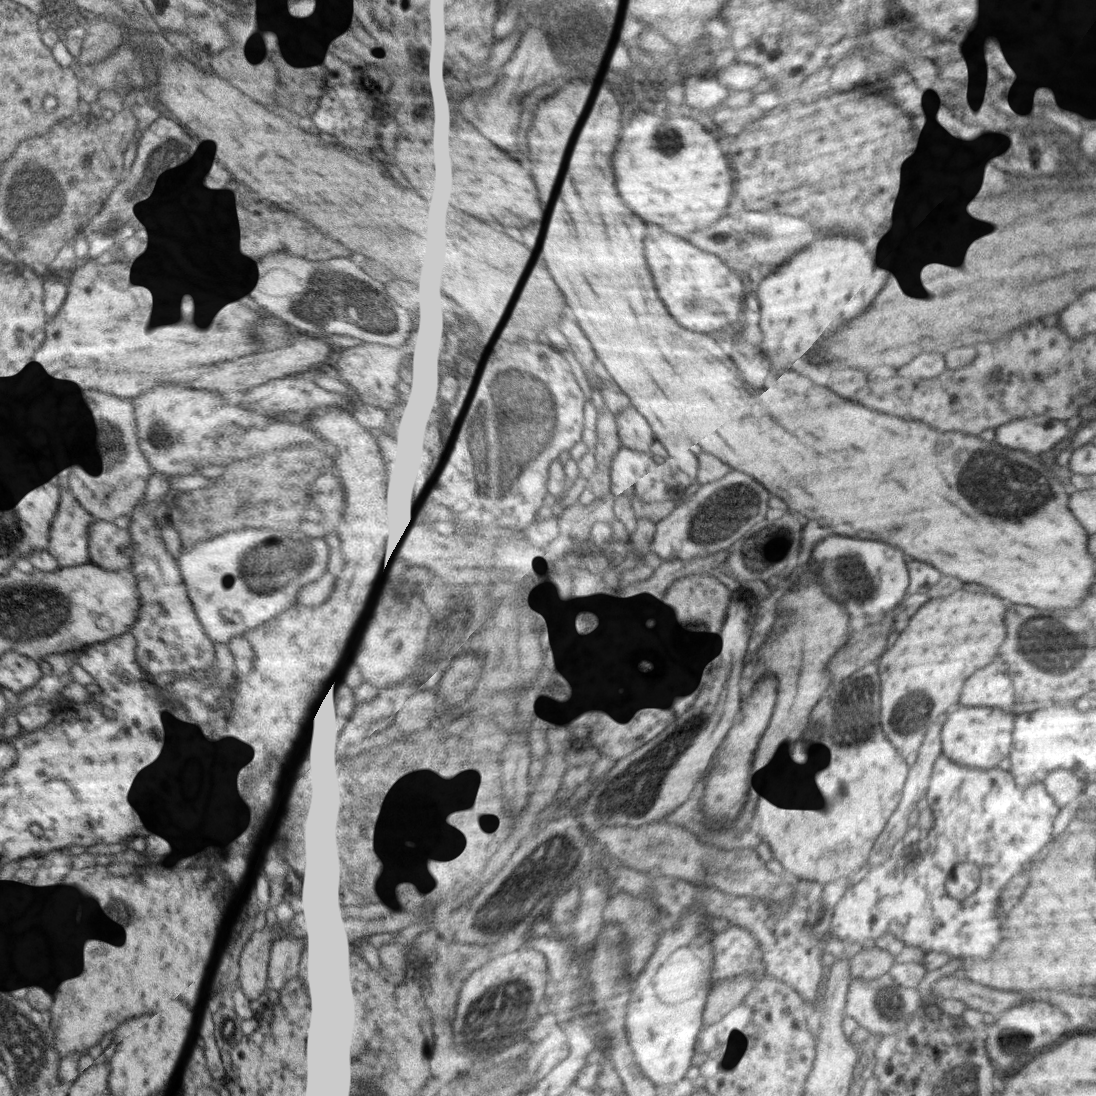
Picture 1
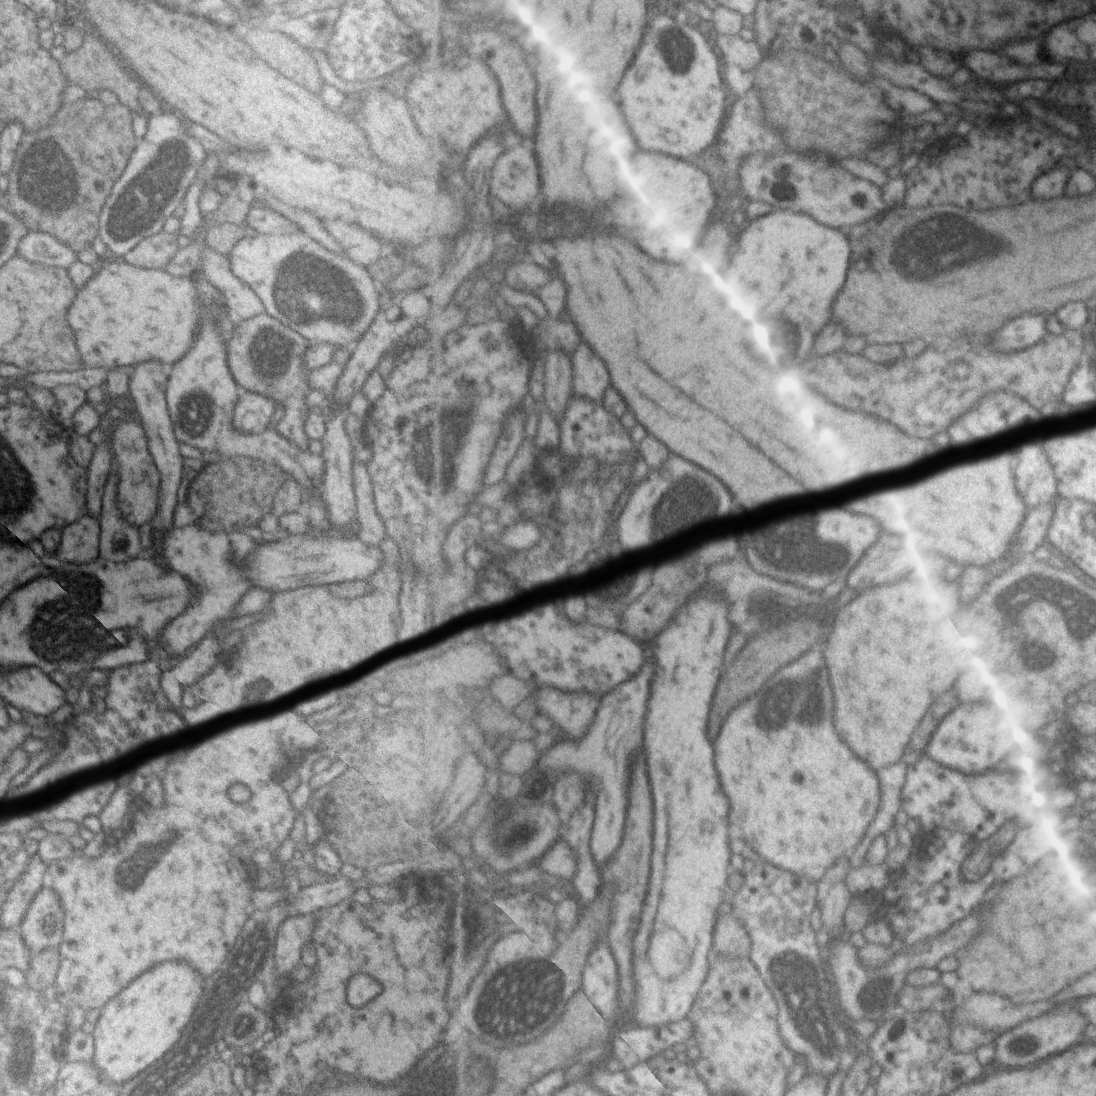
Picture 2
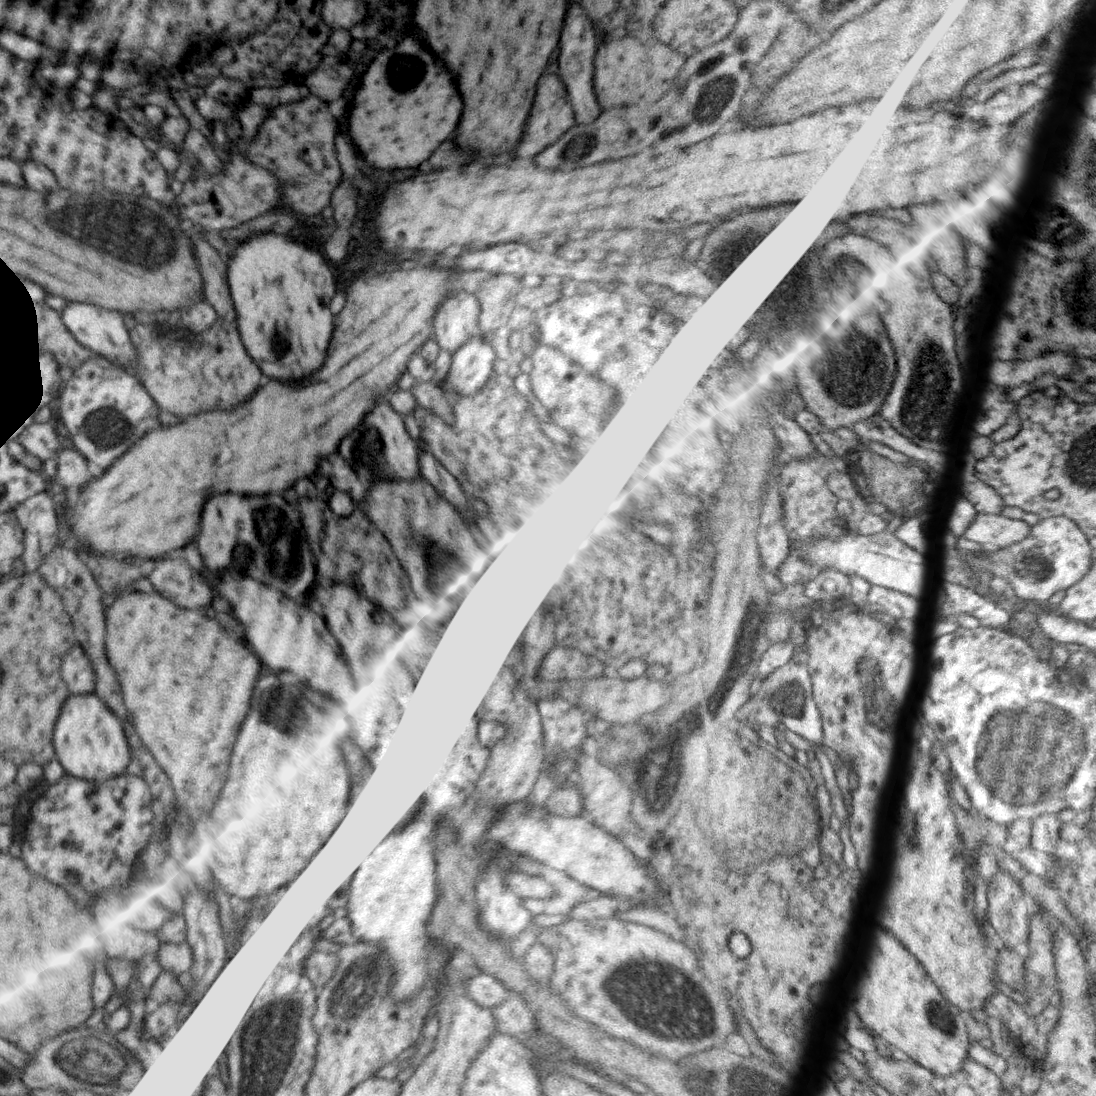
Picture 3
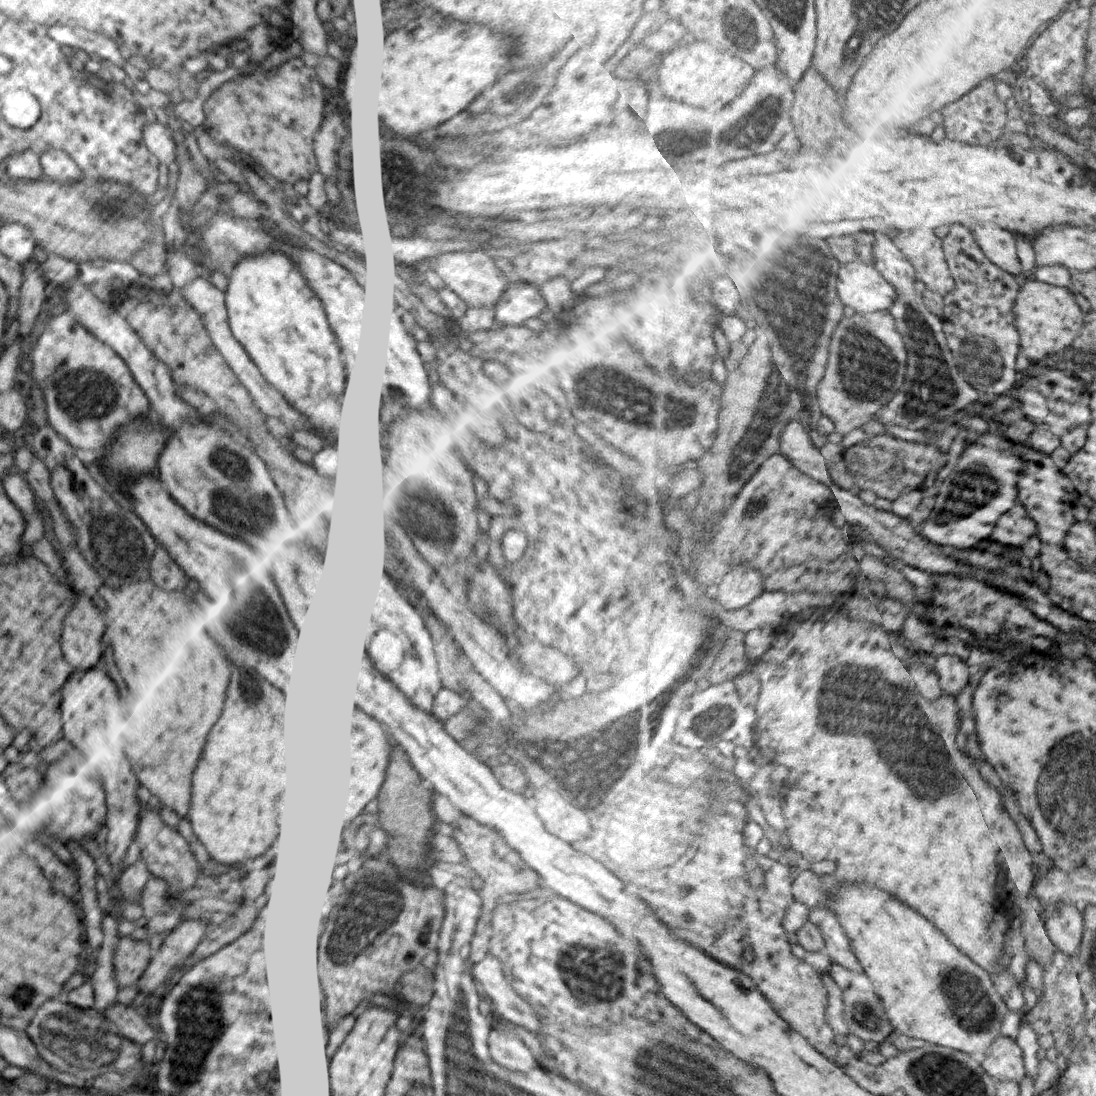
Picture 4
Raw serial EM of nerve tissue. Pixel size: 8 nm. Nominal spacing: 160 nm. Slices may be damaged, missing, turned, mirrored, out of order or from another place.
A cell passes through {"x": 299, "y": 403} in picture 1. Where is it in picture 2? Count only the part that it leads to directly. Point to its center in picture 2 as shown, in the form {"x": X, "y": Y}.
{"x": 251, "y": 415}

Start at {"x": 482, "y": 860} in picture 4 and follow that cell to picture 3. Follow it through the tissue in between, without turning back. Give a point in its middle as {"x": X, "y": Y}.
{"x": 511, "y": 1016}

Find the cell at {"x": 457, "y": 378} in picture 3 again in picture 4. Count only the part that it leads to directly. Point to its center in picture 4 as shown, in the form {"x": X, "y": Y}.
{"x": 518, "y": 303}

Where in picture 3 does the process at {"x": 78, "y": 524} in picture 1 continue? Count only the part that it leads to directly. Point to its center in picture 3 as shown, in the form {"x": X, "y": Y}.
{"x": 993, "y": 530}

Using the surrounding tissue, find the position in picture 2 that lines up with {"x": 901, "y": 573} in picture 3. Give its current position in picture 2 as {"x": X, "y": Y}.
{"x": 219, "y": 587}

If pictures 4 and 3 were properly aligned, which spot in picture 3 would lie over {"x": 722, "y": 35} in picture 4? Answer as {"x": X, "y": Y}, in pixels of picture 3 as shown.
{"x": 654, "y": 25}

